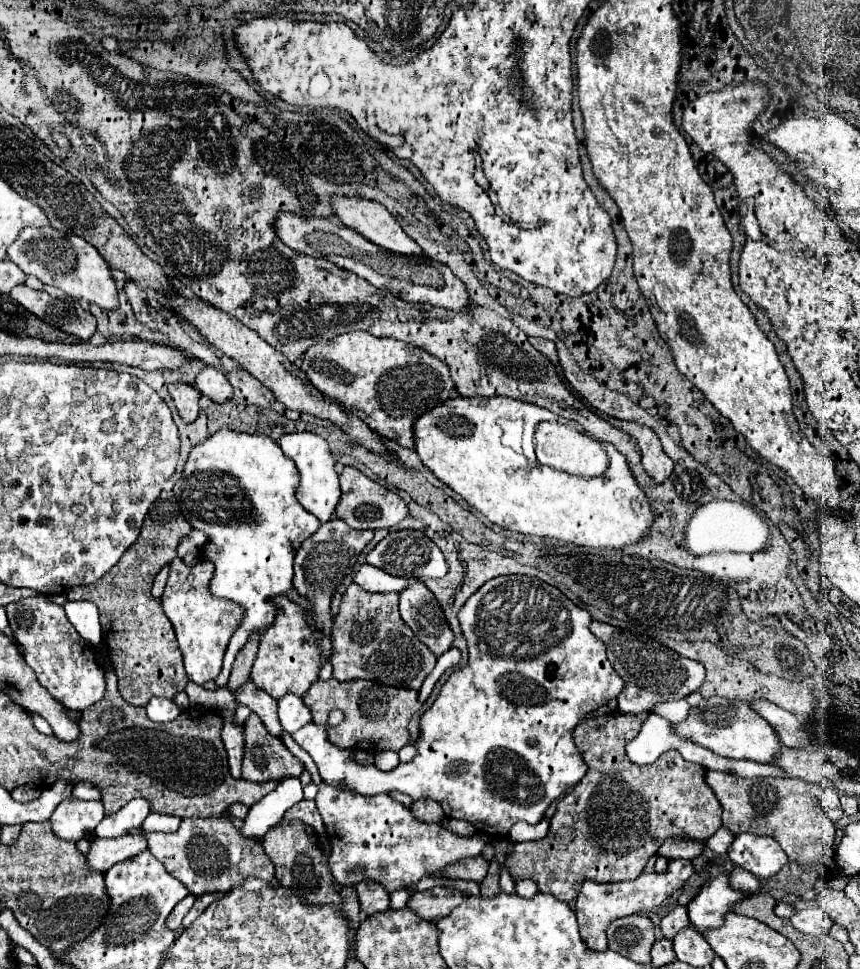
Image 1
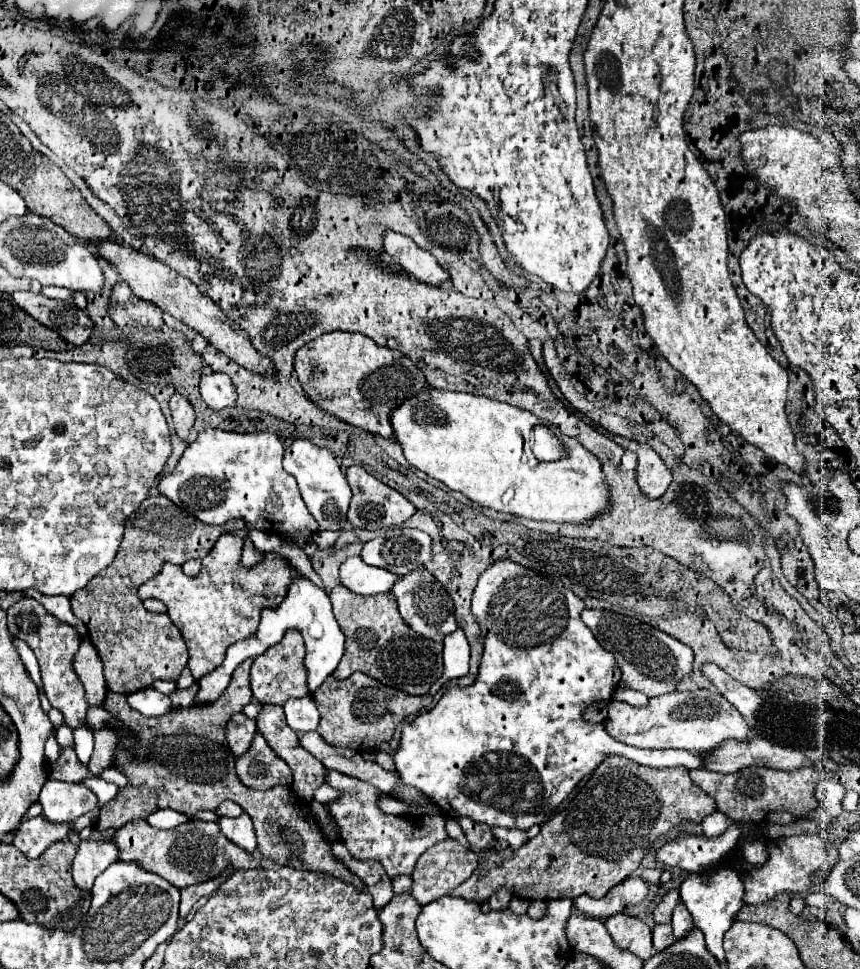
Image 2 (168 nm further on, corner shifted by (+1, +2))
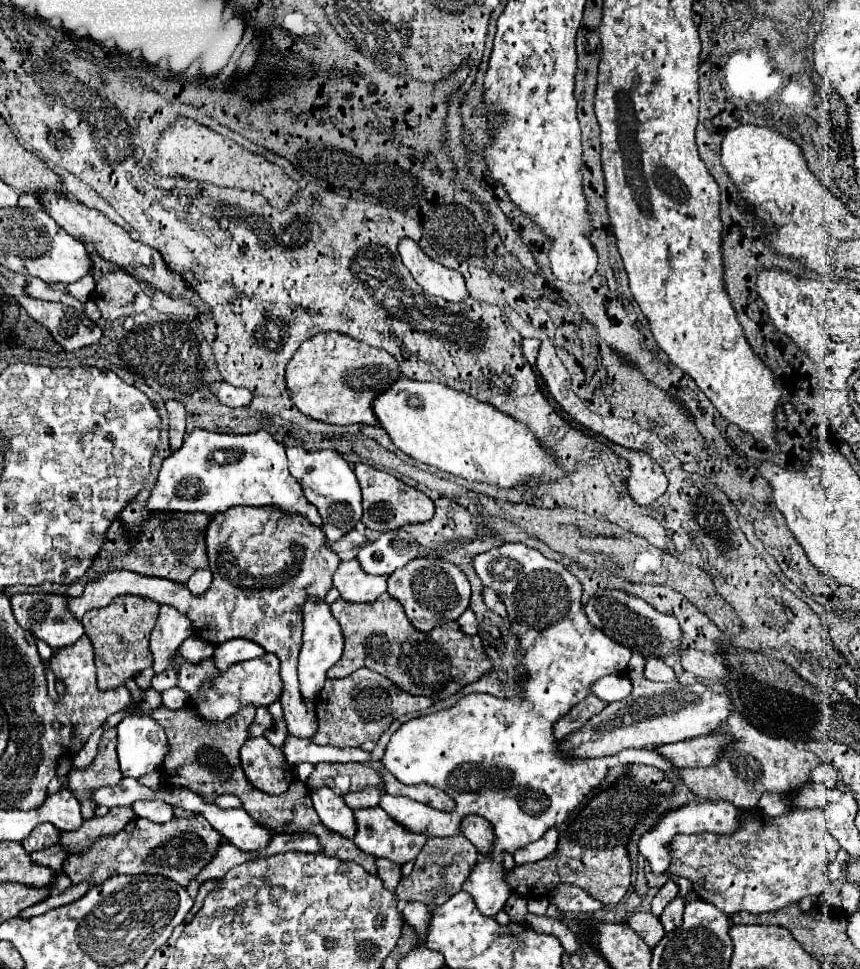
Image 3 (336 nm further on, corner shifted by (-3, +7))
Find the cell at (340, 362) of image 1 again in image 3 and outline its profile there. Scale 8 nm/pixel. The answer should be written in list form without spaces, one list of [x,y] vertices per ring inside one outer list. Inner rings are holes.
[[[322,331],[306,339],[286,369],[286,385],[294,405],[312,419],[336,425],[380,425],[372,403],[400,377],[396,357],[338,331]]]

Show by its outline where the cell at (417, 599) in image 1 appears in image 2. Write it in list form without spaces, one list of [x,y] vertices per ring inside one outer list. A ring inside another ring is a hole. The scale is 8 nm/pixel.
[[[426,568],[412,570],[412,574],[400,576],[396,580],[396,584],[392,586],[392,594],[396,596],[396,602],[398,602],[404,622],[414,632],[418,632],[430,640],[442,642],[448,634],[452,634],[458,628],[450,594],[444,590],[444,586],[440,586],[440,582],[436,582],[436,578]]]

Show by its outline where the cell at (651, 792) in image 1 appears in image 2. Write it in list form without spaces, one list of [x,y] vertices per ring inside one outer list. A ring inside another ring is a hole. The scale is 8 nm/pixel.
[[[610,756],[592,772],[574,800],[542,824],[548,832],[542,830],[518,852],[512,852],[512,848],[496,852],[490,826],[472,822],[470,818],[458,818],[470,848],[480,856],[480,864],[450,896],[484,902],[496,890],[506,888],[522,900],[550,902],[580,894],[604,898],[608,888],[626,880],[640,866],[654,840],[668,834],[674,824],[684,820],[702,822],[712,812],[716,812],[714,800],[702,790],[696,790],[686,768],[658,770],[622,756]]]

